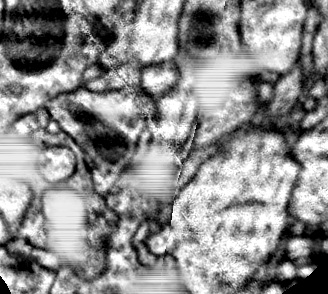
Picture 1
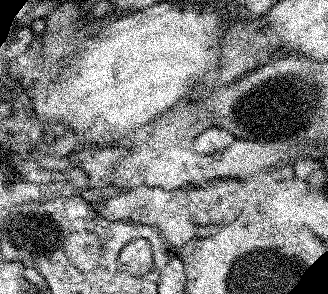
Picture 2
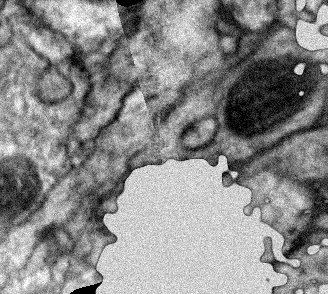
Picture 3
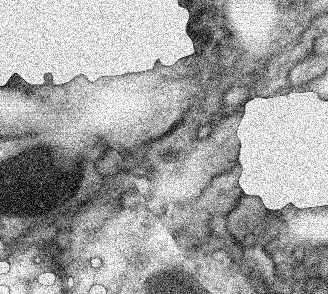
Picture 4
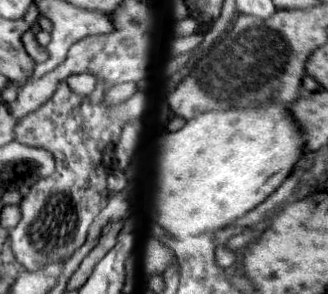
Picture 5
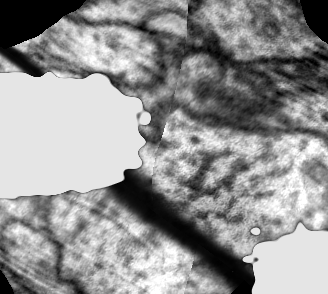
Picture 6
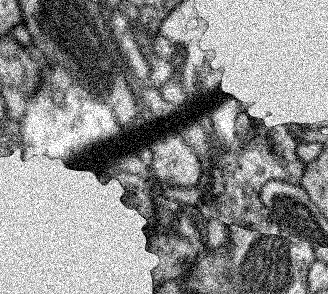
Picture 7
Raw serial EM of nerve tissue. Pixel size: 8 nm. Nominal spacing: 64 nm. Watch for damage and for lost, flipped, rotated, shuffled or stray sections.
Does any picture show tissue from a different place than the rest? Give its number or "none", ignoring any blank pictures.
6

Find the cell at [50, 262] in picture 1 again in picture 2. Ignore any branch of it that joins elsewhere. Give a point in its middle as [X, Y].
[31, 275]

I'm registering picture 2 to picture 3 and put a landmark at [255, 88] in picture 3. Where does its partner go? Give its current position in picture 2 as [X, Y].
[280, 119]

